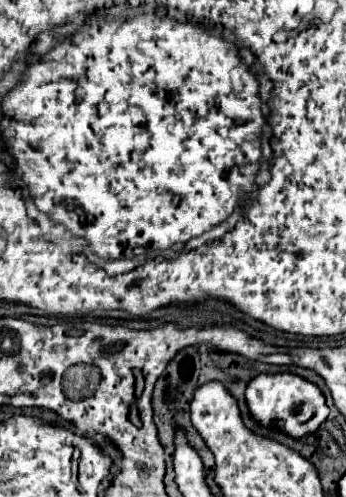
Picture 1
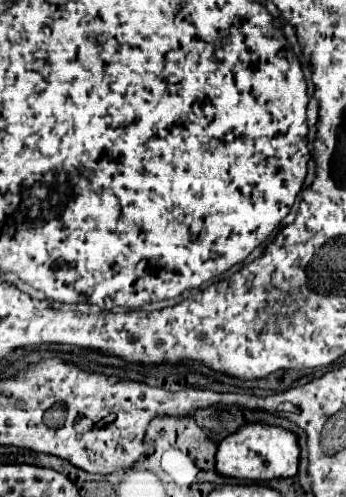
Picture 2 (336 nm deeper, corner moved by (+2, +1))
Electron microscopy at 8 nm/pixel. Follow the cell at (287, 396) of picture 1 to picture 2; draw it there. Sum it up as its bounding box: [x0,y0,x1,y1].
[216,423,300,479]

